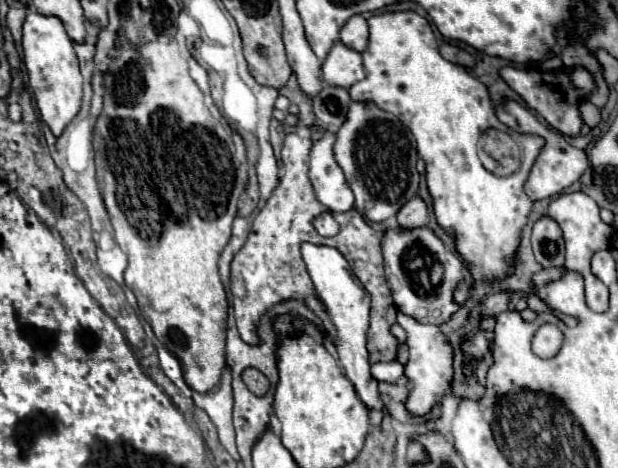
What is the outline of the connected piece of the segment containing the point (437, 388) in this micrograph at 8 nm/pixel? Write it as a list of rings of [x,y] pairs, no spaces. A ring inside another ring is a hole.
[[[399,313],[397,323],[407,331],[407,345],[409,345],[409,361],[405,365],[405,377],[413,385],[405,399],[405,409],[413,417],[427,415],[437,401],[451,391],[451,379],[453,379],[453,347],[449,343],[449,337],[441,331],[437,325],[421,325],[415,319]]]

